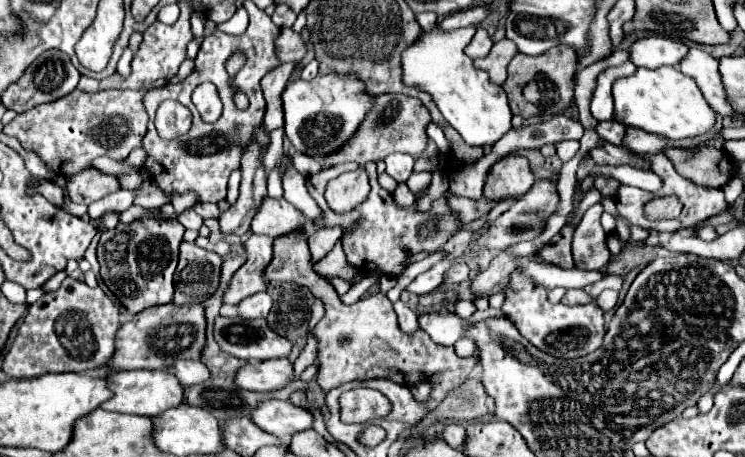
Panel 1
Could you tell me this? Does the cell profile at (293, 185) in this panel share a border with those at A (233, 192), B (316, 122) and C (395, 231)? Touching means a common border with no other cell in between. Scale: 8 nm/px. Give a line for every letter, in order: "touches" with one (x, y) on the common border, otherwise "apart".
A: apart
B: apart
C: touches (314, 200)

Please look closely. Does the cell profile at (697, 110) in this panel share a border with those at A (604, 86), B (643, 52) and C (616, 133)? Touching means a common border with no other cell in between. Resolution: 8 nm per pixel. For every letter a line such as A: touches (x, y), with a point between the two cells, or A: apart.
A: touches (611, 90)
B: touches (656, 67)
C: touches (619, 122)

